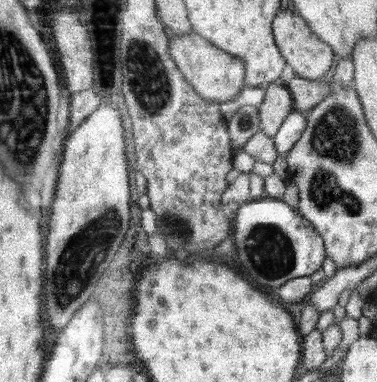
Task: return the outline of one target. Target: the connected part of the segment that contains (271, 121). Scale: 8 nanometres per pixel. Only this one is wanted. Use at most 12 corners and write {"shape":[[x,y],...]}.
{"shape":[[279,83],[265,87],[262,133],[271,138],[293,110]]}

